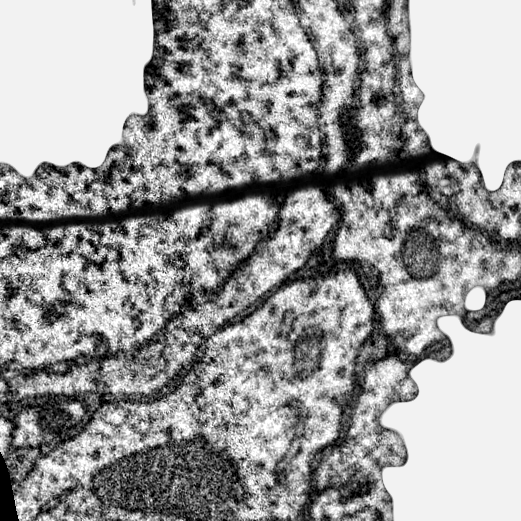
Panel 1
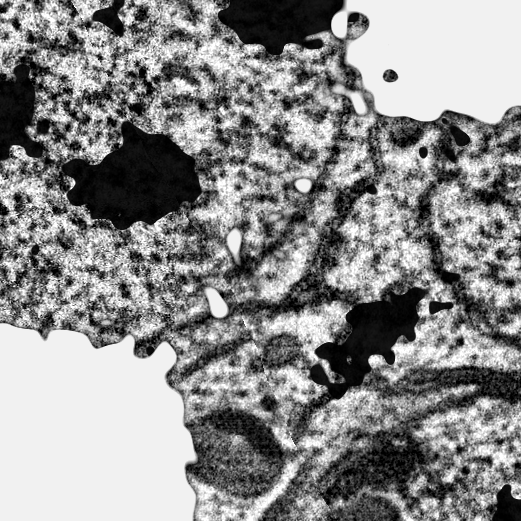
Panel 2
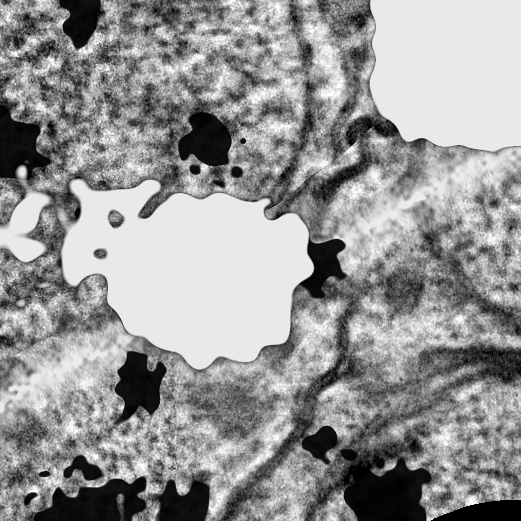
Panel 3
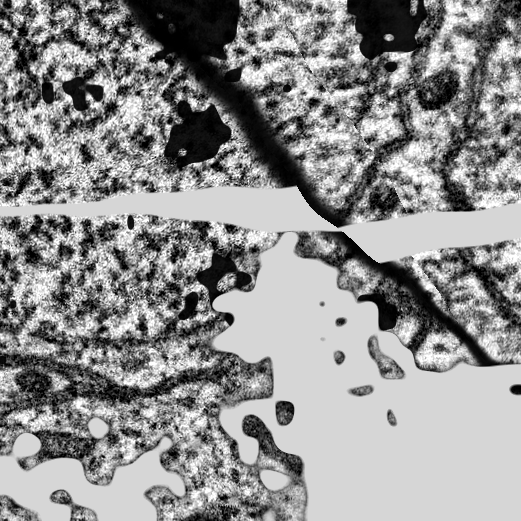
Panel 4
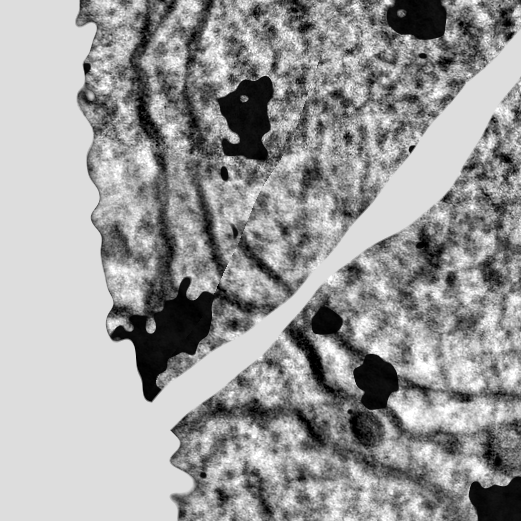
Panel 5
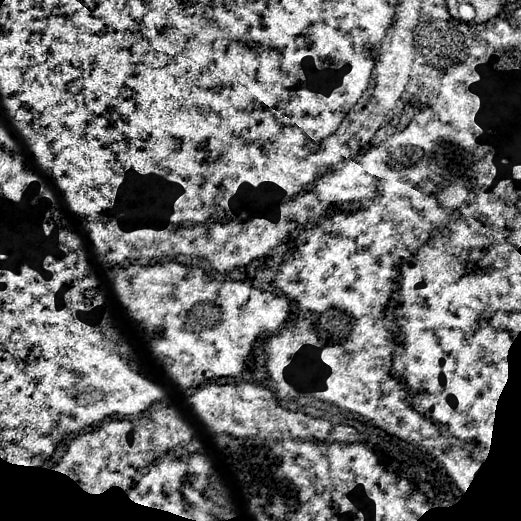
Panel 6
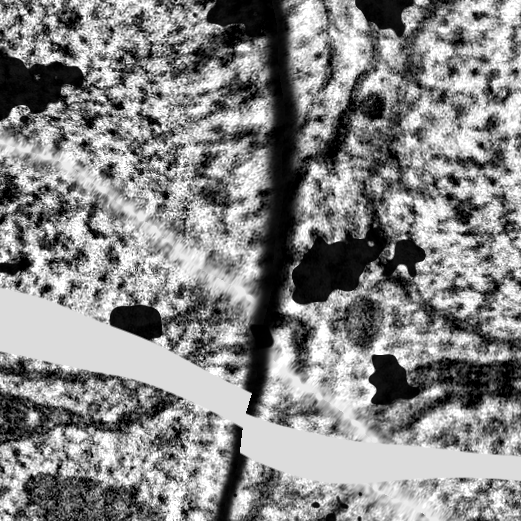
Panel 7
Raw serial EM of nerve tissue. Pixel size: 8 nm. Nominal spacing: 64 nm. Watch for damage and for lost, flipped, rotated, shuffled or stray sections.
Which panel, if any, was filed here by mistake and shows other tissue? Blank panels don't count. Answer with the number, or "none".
none

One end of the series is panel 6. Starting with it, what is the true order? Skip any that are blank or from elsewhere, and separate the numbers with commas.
6, 2, 4, 3, 5, 7, 1

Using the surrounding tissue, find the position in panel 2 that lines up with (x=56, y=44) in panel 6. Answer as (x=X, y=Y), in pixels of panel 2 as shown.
(x=43, y=198)

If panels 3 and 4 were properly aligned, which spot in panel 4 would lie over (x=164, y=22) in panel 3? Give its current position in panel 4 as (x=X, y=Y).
(x=243, y=28)

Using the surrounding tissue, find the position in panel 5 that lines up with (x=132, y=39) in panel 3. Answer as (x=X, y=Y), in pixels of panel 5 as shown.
(x=518, y=232)

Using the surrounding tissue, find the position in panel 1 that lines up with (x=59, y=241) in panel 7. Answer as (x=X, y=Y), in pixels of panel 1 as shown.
(x=41, y=293)

